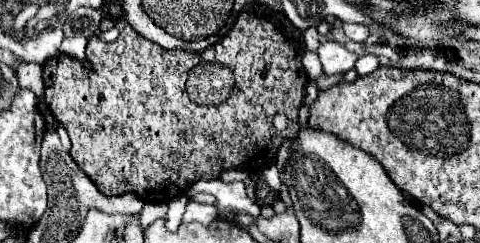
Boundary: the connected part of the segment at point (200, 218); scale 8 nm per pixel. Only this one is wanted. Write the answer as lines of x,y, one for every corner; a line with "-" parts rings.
190,199
188,205
186,205
186,213
184,213
182,221
184,221
184,223
196,221
196,223
200,223
200,225
208,225
210,221
216,219
216,213
218,213
216,205
210,205
210,203
198,203
198,201

